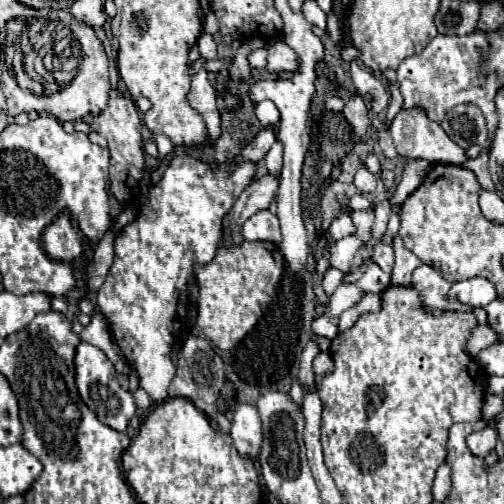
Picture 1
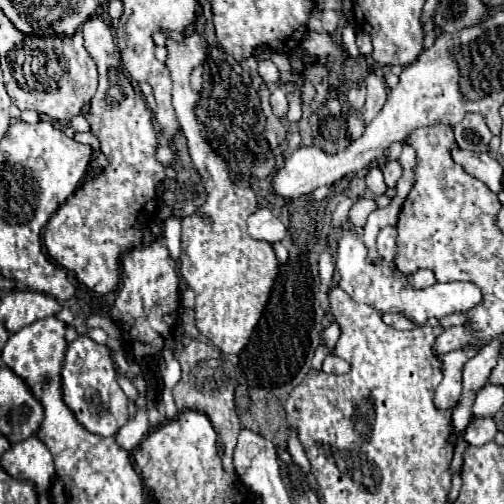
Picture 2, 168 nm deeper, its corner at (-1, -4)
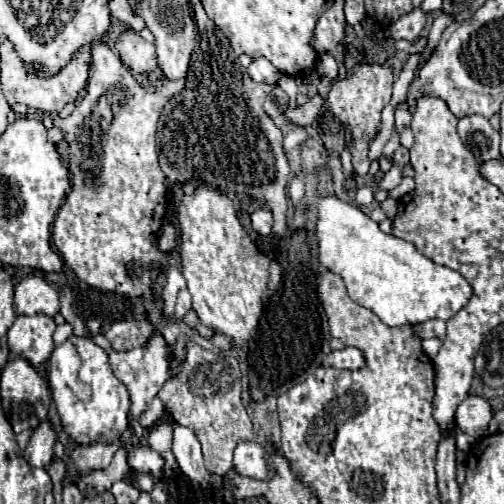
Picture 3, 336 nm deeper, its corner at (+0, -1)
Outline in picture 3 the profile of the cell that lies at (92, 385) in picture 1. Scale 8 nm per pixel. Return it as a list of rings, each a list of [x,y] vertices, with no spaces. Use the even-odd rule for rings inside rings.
[[[72,334],[64,344],[54,348],[48,360],[48,384],[62,420],[62,428],[72,442],[80,446],[96,442],[110,444],[116,442],[128,426],[128,388],[114,376],[108,354],[90,338]]]

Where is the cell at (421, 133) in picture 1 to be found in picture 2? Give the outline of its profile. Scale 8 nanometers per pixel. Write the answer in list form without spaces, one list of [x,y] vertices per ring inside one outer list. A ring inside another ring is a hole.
[[[455,147],[451,151],[453,155],[453,161],[457,165],[461,165],[469,175],[477,177],[479,181],[483,181],[491,191],[499,193],[503,189],[501,185],[501,175],[503,175],[503,169],[501,165],[497,163],[497,159],[493,159],[489,153],[477,153],[477,151],[465,151],[465,149],[459,149]]]

